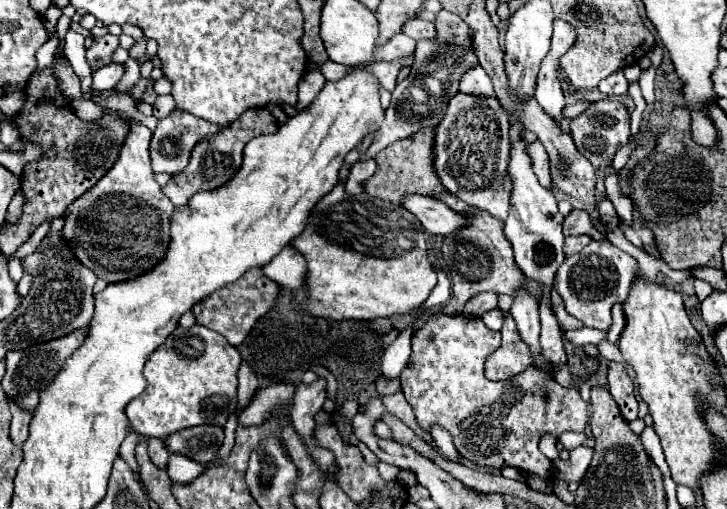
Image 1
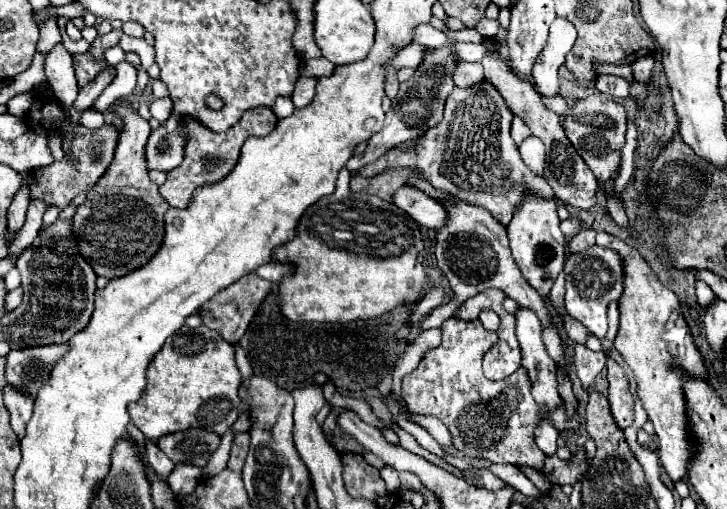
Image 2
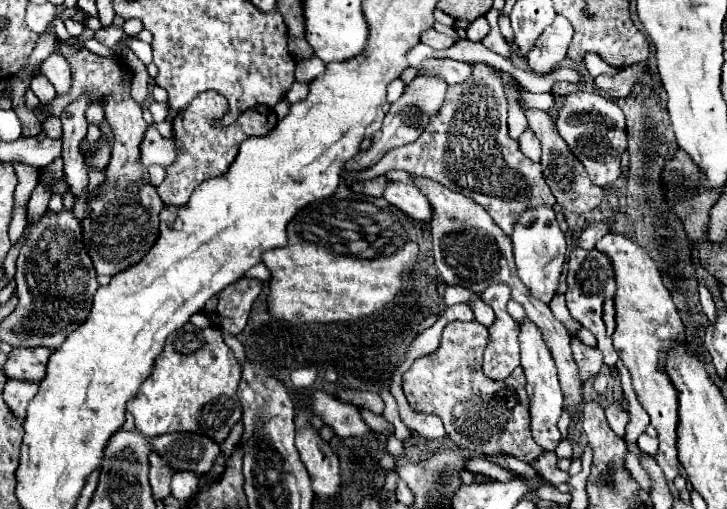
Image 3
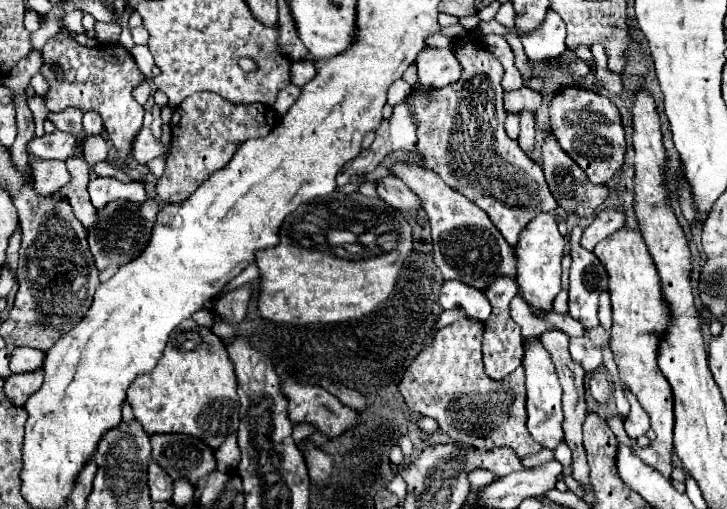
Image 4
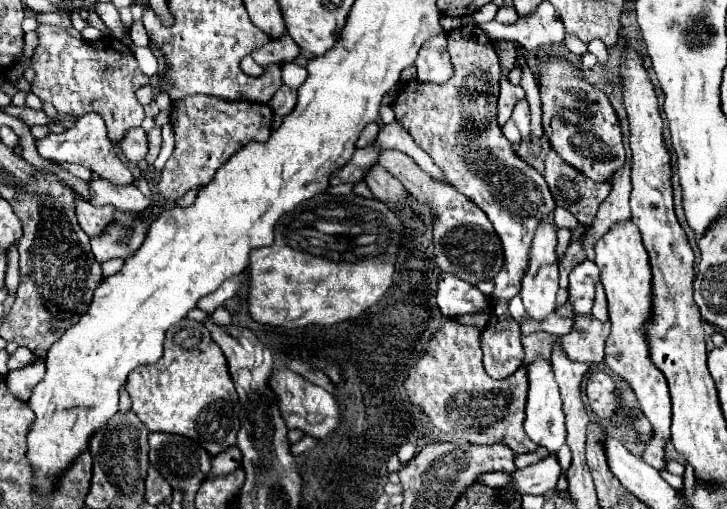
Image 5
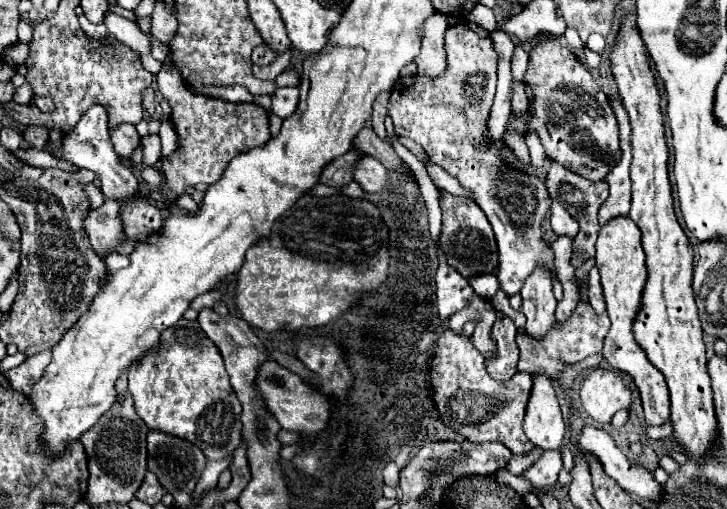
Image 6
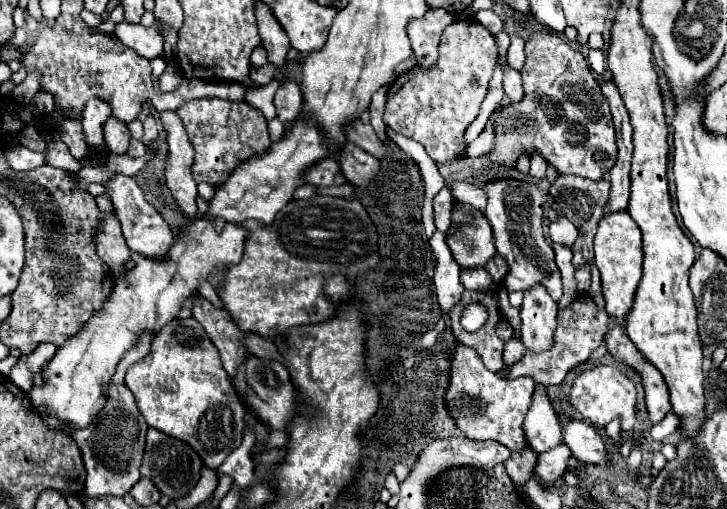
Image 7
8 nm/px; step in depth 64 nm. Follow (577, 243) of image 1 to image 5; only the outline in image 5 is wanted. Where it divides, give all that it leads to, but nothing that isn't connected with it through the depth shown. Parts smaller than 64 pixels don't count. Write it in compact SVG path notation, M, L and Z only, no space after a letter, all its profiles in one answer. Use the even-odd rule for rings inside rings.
M624 166L612 176L612 192L610 196L600 204L600 210L596 214L596 220L592 226L586 228L584 232L584 250L589 260L595 260L594 244L598 242L598 236L604 236L612 224L618 222L628 222L630 220L630 170Z

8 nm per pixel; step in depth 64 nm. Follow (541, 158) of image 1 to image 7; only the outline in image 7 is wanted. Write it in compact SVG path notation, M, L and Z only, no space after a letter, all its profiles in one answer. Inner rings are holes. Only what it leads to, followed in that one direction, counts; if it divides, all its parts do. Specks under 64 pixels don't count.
M510 66L506 70L506 74L504 74L504 92L506 92L508 104L518 104L520 98L524 98L524 88L522 88L520 72L516 72Z

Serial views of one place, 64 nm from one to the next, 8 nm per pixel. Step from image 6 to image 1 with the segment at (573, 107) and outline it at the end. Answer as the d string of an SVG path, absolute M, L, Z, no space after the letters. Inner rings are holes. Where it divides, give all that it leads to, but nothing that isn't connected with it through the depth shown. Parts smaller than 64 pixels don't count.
M604 98L604 100L594 102L584 114L574 118L570 122L570 132L572 132L572 140L578 148L578 152L584 158L588 158L594 168L606 168L606 166L610 166L614 152L620 146L624 146L630 138L630 114L622 102Z

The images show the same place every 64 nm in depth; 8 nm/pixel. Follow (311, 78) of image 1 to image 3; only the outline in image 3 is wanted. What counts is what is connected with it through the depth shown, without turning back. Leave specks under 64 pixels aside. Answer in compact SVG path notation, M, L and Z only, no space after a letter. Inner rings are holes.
M294 82L292 88L290 88L288 94L286 94L286 100L288 100L290 104L294 104L294 102L304 100L306 96L308 96L308 84L306 84L306 82Z

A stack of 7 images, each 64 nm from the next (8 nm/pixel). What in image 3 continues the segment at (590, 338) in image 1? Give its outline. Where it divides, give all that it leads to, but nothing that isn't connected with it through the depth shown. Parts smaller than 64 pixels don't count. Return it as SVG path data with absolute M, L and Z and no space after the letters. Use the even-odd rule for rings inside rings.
M557 294L552 300L552 310L554 310L554 316L568 328L570 336L574 338L576 336L576 330L580 330L580 322L576 322L574 318L570 315L570 312L566 306L566 299L564 294Z

